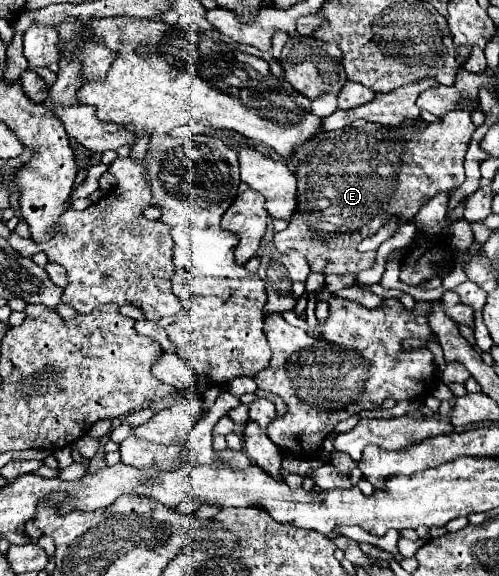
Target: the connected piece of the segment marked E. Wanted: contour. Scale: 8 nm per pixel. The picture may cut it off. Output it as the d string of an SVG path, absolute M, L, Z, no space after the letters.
M457 108L441 118L435 124L403 124L403 128L383 128L381 124L365 124L359 128L343 128L321 132L315 136L311 144L305 144L295 152L293 164L297 166L299 180L299 212L295 212L295 220L273 236L273 244L279 252L299 250L307 252L309 246L315 246L319 256L337 268L337 274L367 270L375 262L375 252L359 252L357 244L373 236L395 212L403 212L403 222L411 222L419 208L433 198L437 192L455 190L465 180L463 160L469 148L469 142L475 132L475 124L471 122L471 108Z

